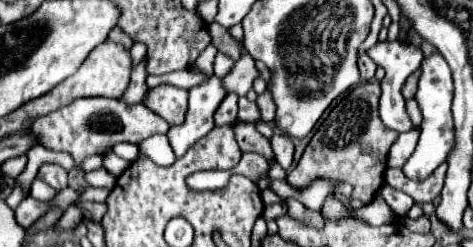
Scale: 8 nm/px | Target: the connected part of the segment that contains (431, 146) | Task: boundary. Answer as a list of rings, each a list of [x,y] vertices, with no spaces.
[[[442,55],[426,57],[422,61],[420,69],[422,69],[422,77],[420,77],[418,93],[414,99],[418,101],[418,107],[422,111],[422,125],[420,125],[422,133],[420,133],[420,141],[418,141],[416,151],[402,167],[402,171],[410,179],[426,179],[442,161],[446,161],[448,153],[454,147],[454,125],[452,125],[452,113],[450,113],[450,99],[454,95],[454,83],[452,83],[450,69],[448,69]]]

